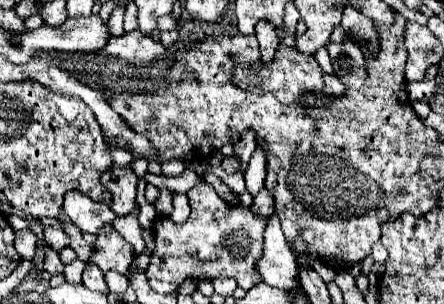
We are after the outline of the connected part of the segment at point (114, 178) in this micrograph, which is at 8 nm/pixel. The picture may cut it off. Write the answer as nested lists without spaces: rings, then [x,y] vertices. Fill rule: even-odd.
[[[112,166],[110,172],[102,178],[102,186],[112,196],[110,210],[116,216],[126,216],[136,206],[136,174],[130,166]]]

